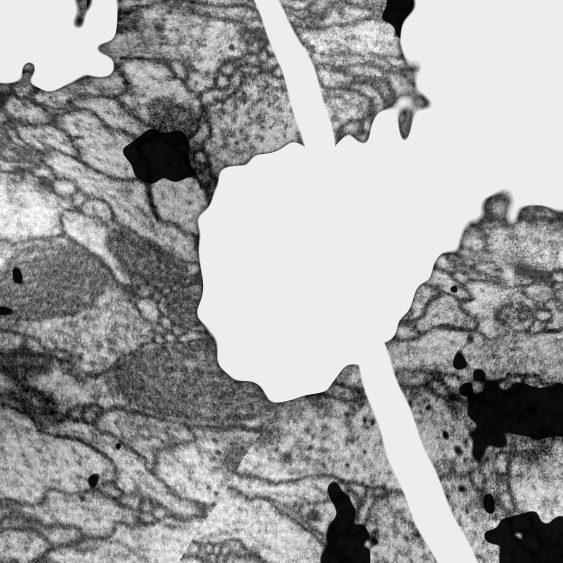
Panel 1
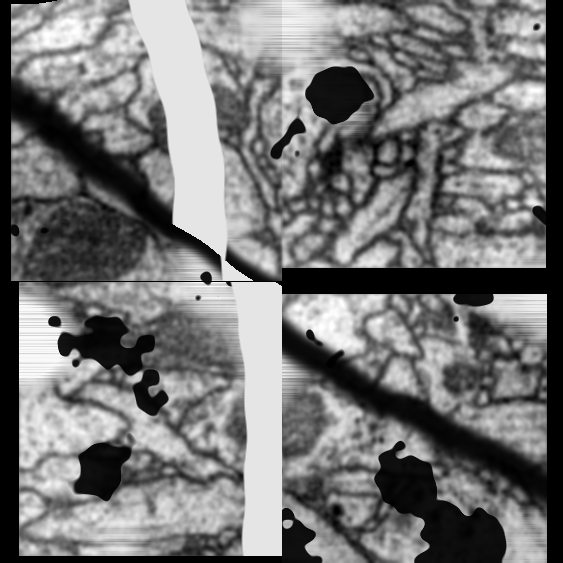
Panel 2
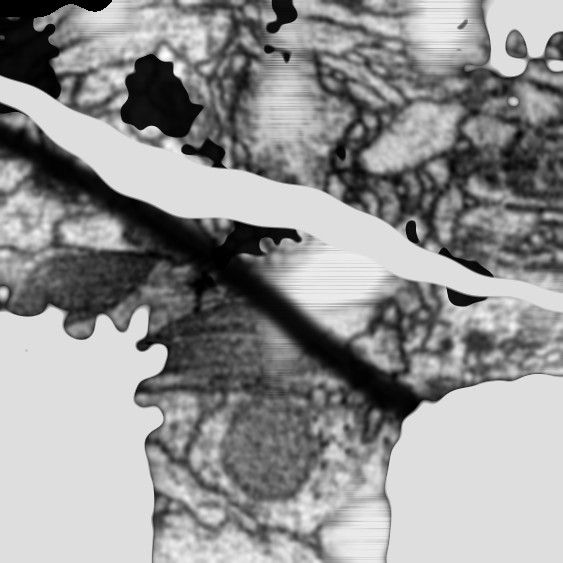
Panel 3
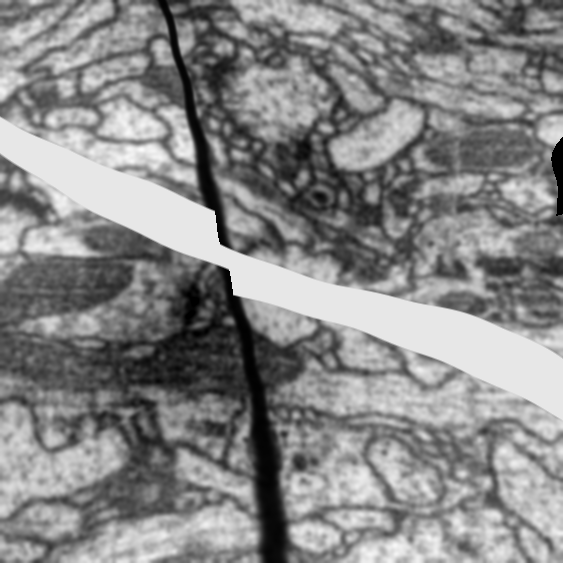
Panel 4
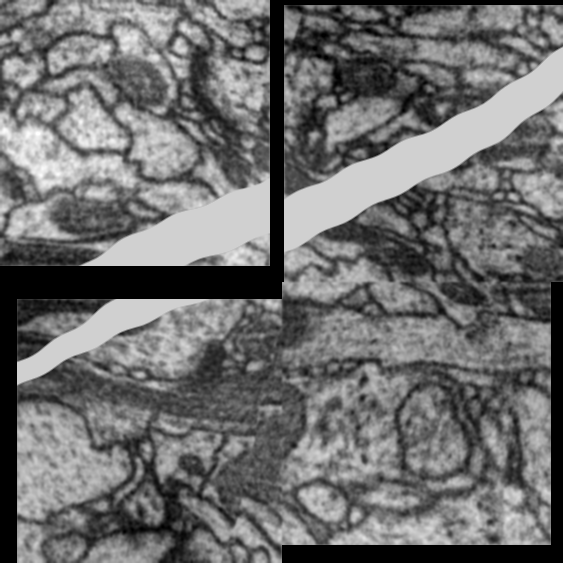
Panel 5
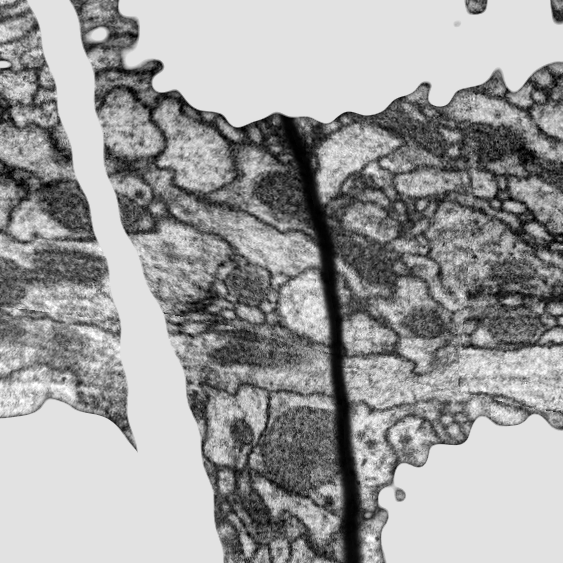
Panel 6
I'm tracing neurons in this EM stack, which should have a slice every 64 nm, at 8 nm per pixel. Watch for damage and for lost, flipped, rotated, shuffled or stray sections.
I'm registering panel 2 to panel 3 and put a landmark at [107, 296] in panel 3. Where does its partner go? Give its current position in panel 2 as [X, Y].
[113, 261]

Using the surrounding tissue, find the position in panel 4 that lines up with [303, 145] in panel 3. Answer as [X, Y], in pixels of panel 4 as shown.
[282, 118]

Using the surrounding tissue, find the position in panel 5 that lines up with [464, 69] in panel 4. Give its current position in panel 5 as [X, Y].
[466, 23]

